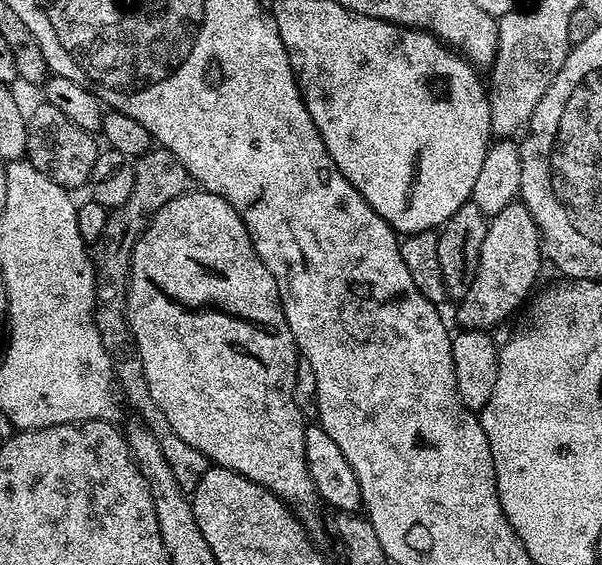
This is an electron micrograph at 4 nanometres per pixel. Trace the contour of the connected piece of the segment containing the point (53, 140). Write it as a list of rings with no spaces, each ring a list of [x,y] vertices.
[[[43,101],[42,106],[38,106],[33,111],[29,111],[26,119],[26,131],[28,132],[28,144],[26,145],[26,158],[48,180],[56,180],[66,190],[77,192],[85,187],[92,176],[92,167],[100,153],[100,142],[97,137],[84,128],[76,128],[60,108],[56,108],[51,102]]]

